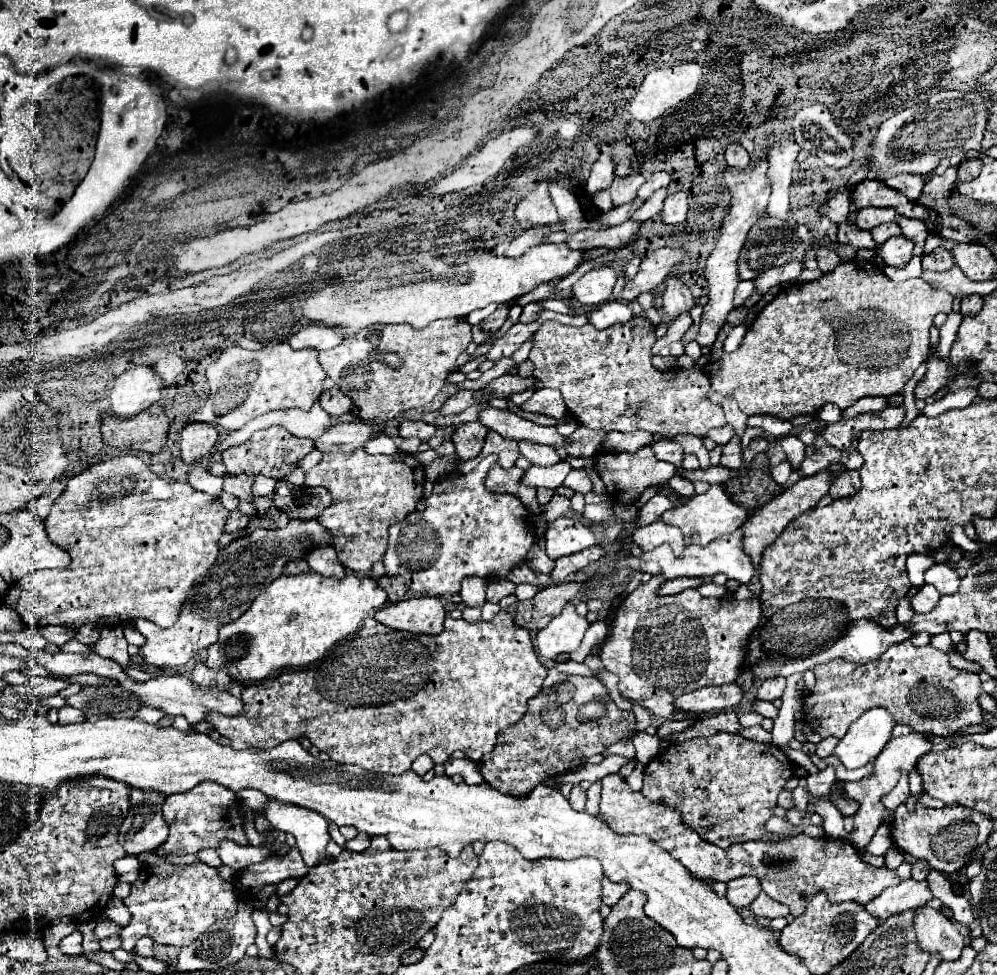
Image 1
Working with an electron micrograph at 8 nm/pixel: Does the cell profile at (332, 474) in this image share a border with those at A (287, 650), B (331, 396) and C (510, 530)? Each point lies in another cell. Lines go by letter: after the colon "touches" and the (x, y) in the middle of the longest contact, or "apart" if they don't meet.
A: touches (358, 572)
B: apart
C: touches (388, 531)

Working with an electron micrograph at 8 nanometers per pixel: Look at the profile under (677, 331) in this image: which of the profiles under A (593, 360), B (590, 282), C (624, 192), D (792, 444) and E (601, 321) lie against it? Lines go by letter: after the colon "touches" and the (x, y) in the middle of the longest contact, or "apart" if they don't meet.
A: touches (651, 348)
B: apart
C: apart
D: apart
E: apart

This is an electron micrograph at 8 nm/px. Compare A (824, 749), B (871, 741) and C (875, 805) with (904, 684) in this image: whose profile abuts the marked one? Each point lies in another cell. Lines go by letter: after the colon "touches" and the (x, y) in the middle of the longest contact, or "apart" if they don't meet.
A: touches (833, 736)
B: touches (867, 710)
C: touches (922, 731)

